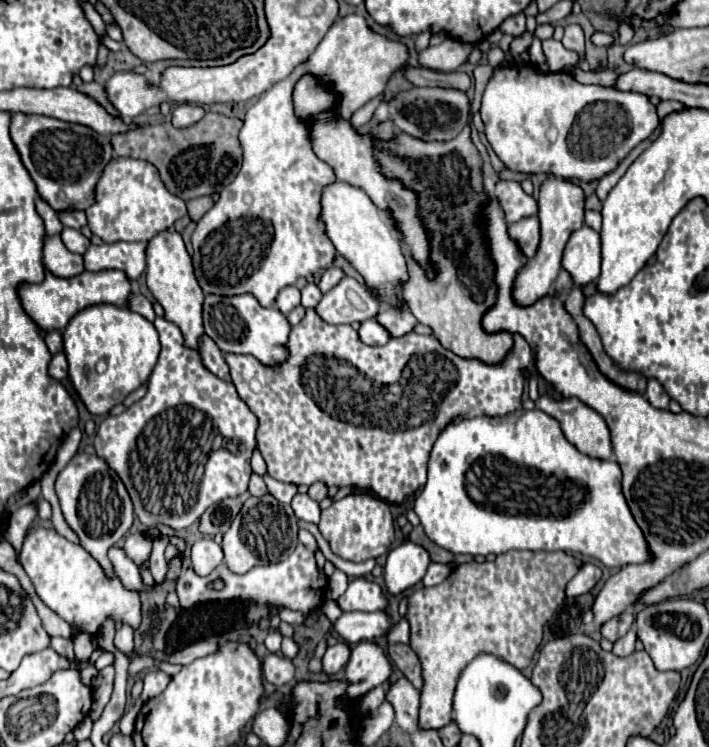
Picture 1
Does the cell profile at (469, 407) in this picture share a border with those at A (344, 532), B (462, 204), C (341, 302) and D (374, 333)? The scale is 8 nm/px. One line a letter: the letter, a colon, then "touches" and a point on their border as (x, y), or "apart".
A: touches (375, 495)
B: touches (473, 358)
C: touches (331, 323)
D: touches (366, 343)

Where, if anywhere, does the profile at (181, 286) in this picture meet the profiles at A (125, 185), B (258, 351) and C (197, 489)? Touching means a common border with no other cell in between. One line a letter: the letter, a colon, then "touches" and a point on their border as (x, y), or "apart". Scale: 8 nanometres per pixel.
A: touches (157, 233)
B: touches (201, 314)
C: touches (181, 334)

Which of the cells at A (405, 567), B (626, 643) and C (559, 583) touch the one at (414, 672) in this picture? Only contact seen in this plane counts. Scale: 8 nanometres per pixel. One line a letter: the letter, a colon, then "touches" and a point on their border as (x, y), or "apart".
A: apart
B: apart
C: touches (420, 665)

